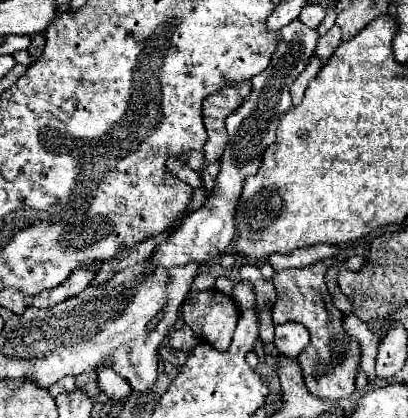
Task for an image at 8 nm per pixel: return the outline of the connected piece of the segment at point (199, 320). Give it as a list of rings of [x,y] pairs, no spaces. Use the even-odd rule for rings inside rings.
[[[215,289],[199,291],[195,299],[181,305],[181,313],[199,339],[219,351],[227,351],[239,319],[239,309],[231,297]]]

